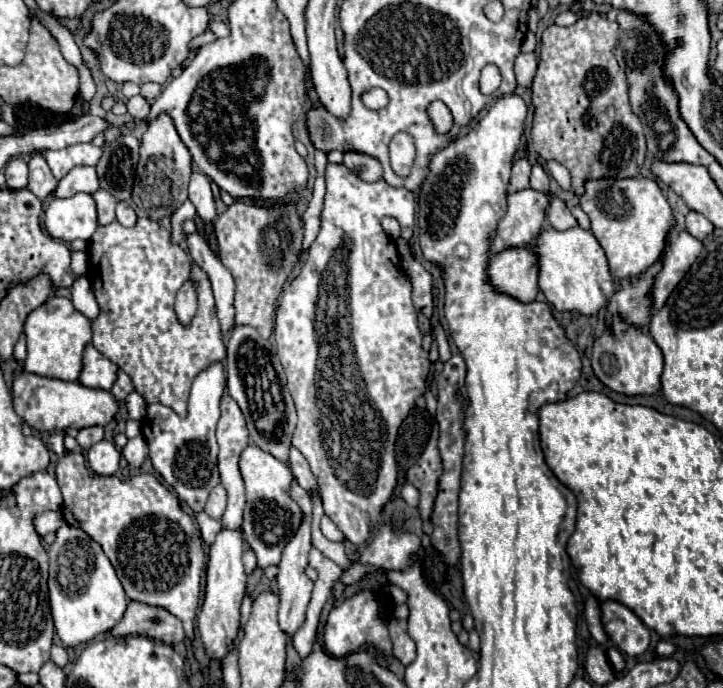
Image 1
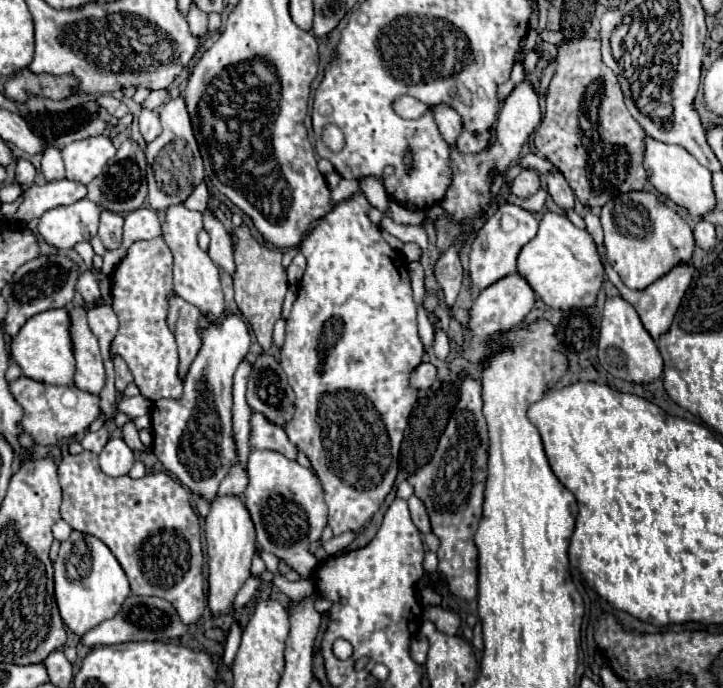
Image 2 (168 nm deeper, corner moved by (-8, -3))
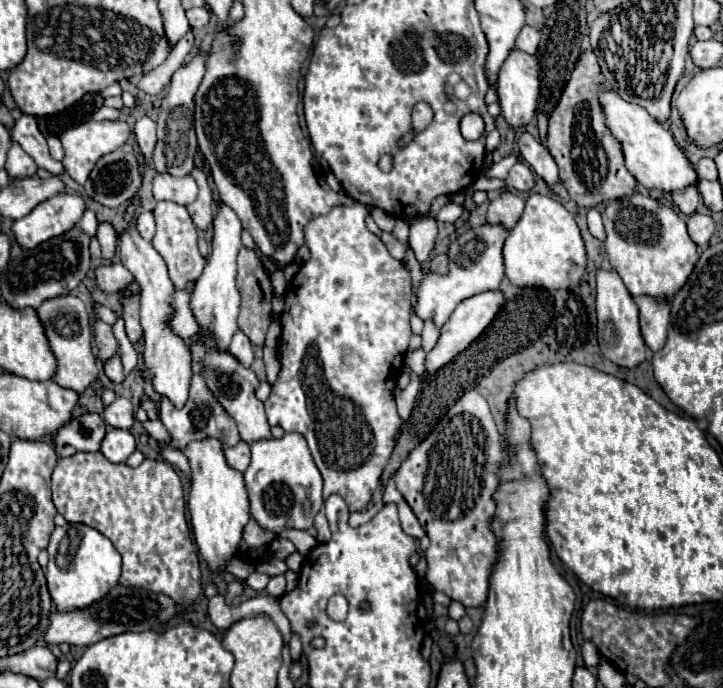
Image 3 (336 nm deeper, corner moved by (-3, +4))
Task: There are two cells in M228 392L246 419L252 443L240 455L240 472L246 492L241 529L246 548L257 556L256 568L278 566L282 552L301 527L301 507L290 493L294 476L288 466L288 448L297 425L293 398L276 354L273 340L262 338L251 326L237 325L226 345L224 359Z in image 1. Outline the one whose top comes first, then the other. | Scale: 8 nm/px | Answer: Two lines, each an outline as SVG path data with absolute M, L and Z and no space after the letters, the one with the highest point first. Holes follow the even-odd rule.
M237 325L226 345L224 367L226 391L245 416L251 442L288 465L288 448L292 445L297 414L273 340L262 338L251 326Z
M253 443L241 452L239 466L246 492L241 524L245 546L257 556L256 568L265 570L267 566L278 566L283 549L303 521L301 507L290 495L294 476L288 465Z

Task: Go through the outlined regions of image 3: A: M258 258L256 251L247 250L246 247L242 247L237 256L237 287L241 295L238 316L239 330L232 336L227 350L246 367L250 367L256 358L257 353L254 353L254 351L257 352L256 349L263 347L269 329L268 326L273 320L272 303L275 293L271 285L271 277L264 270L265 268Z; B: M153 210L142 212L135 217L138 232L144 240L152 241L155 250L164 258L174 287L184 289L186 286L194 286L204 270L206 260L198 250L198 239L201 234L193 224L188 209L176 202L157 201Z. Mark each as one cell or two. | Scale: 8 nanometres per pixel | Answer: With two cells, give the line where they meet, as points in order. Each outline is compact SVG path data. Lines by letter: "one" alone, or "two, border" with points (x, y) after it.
A: two, border (239, 328), (247, 338), (256, 348)
B: two, border (153, 212), (155, 229), (152, 240)

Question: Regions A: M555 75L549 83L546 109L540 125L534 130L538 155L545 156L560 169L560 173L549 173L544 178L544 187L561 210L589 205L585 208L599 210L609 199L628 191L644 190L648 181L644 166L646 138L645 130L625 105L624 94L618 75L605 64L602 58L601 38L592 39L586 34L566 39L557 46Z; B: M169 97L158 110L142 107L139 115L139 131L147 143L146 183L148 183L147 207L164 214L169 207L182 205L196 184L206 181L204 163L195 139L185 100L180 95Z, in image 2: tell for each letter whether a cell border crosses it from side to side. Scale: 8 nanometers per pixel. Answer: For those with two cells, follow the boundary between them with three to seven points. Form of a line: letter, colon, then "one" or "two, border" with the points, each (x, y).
A: two, border (560, 172), (573, 192), (577, 203)
B: two, border (158, 110), (161, 129), (147, 144)

